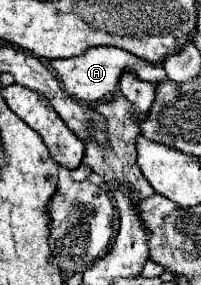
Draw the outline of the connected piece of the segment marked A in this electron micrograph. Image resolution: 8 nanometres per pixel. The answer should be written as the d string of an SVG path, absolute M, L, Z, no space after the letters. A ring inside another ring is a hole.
M91 47L87 49L83 55L79 57L69 57L69 59L53 59L51 61L51 69L55 71L59 83L61 83L61 89L81 101L81 103L91 103L91 101L99 101L103 99L105 95L113 93L117 89L117 83L123 75L123 69L125 67L133 67L137 71L137 75L141 75L141 79L149 79L149 81L155 81L155 83L161 83L167 79L165 75L165 69L163 67L153 67L149 63L145 63L143 59L137 59L133 57L131 53L127 51L121 51L119 47Z

